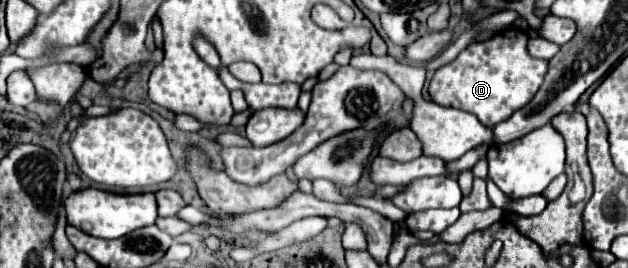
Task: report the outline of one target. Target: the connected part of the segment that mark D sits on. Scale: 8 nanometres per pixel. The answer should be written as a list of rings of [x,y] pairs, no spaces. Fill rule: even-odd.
[[[511,26],[511,32],[507,28],[505,32],[495,34],[487,42],[469,44],[463,52],[459,52],[453,62],[441,66],[433,74],[429,84],[431,100],[441,106],[471,112],[487,128],[493,128],[499,122],[507,120],[515,110],[531,102],[547,72],[545,60],[535,60],[527,54],[527,40],[529,38],[525,36],[525,32]],[[483,60],[487,60],[487,64],[483,64]]]

